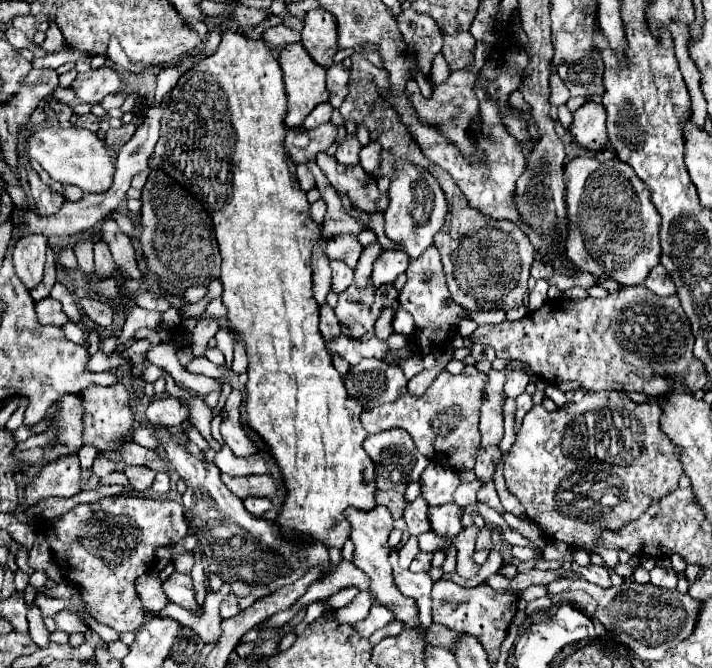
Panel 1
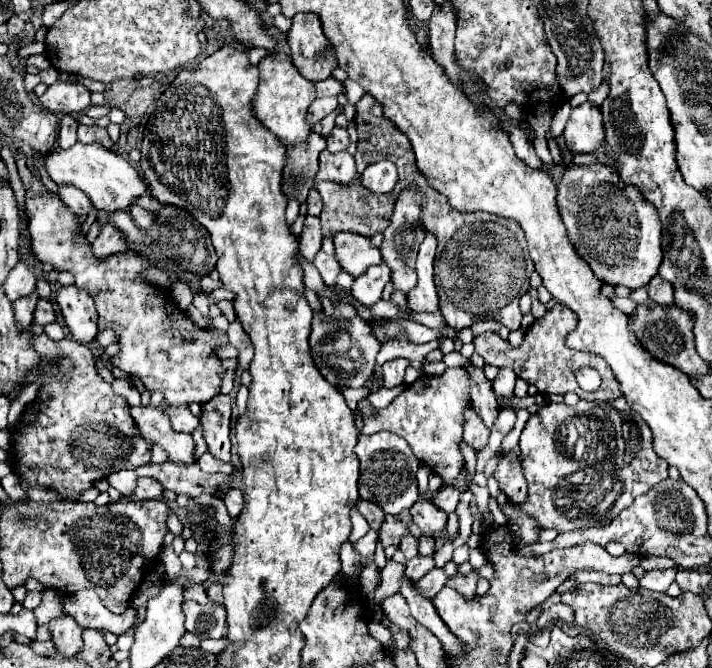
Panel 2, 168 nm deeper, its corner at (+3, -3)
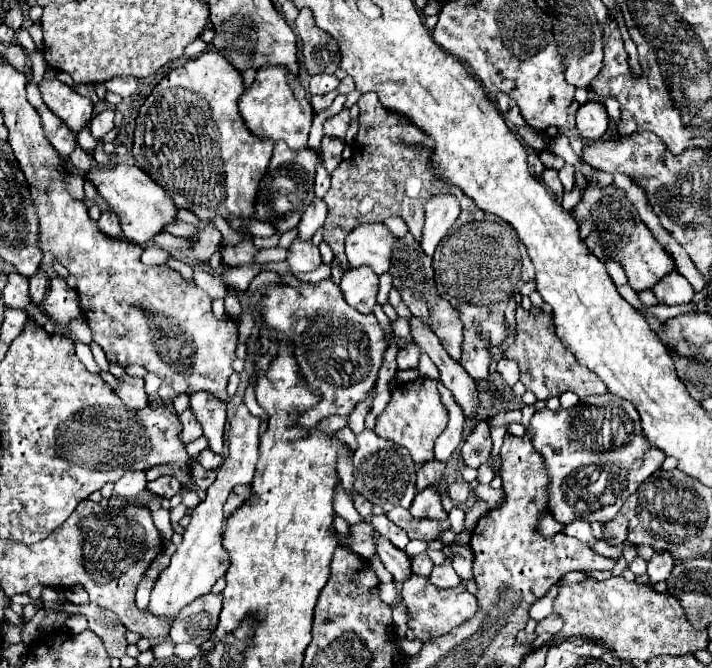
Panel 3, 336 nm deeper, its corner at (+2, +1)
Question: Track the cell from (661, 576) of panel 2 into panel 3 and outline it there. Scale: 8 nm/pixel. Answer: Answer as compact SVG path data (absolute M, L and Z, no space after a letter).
M665 552L665 554L653 554L653 558L649 560L649 568L647 568L651 584L667 580L667 576L671 574L673 564L675 562L673 562L673 556L669 552Z

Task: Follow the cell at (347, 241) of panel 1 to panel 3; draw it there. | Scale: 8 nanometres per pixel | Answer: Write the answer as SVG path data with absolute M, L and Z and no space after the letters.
M361 224L345 238L345 254L351 268L371 266L377 274L389 270L395 236L383 224Z

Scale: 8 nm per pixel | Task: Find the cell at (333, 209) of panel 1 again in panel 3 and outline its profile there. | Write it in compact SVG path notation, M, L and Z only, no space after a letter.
M313 200L307 206L307 210L305 210L305 214L299 222L299 228L297 228L299 230L299 240L311 240L313 234L319 228L323 228L326 218L327 206L325 206L325 202L323 200Z

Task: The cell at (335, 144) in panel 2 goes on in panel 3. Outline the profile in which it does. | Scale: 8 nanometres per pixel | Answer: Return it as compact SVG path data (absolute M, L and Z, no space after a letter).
M341 110L333 118L325 120L325 134L335 138L345 138L345 132L349 130L349 110Z

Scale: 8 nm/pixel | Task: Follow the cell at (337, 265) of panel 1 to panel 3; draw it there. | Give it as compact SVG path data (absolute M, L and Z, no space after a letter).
M295 240L291 244L291 248L289 248L287 262L289 262L289 272L291 274L295 274L295 272L311 272L317 266L321 266L321 252L311 242Z

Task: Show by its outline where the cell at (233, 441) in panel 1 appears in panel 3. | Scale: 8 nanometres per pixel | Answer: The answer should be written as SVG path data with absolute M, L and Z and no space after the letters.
M195 392L191 394L191 410L203 426L203 436L207 438L209 448L213 452L223 452L227 402L215 400L215 396L211 396L209 392Z

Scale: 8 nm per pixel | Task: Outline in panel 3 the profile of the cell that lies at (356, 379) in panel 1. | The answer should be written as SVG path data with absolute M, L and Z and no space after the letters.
M417 344L413 346L407 346L407 348L401 348L397 352L397 370L409 370L409 368L415 368L415 364L419 364L419 348Z

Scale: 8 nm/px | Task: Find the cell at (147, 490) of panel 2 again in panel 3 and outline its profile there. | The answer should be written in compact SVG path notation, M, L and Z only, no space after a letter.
M161 476L161 478L153 480L153 482L147 482L147 490L169 500L171 496L175 496L181 490L181 484L173 476Z

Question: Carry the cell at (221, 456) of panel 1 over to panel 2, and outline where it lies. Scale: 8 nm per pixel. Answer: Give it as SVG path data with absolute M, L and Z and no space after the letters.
M208 452L198 460L198 466L204 470L204 472L222 472L222 474L232 474L234 466L230 462L222 462L214 456L210 456Z

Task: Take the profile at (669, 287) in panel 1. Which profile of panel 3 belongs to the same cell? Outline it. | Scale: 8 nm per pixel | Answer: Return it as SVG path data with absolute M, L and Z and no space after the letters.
M675 270L663 276L663 280L659 280L659 284L655 284L653 288L653 294L661 304L689 304L693 292L695 290L691 288L691 284Z

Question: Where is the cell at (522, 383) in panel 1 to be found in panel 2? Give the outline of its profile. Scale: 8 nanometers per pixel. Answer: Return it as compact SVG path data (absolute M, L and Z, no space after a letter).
M500 368L496 380L492 382L494 384L494 394L496 396L514 396L512 390L514 390L514 384L516 384L516 374L512 368Z

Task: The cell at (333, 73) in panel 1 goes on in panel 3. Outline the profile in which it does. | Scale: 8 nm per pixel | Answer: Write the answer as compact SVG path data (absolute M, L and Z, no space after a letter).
M317 74L309 80L309 94L327 94L339 86L339 78L333 74Z

